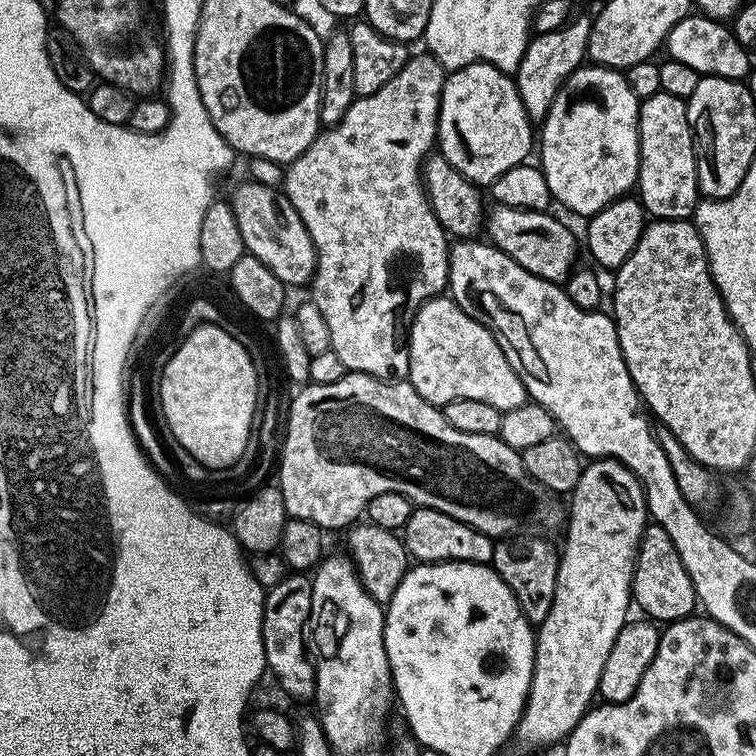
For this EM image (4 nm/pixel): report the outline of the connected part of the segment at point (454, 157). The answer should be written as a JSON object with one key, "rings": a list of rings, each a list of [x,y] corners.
{"rings":[[[478,63],[471,64],[465,68],[459,68],[456,72],[451,73],[444,81],[444,89],[440,95],[440,121],[438,122],[438,152],[446,158],[446,162],[450,162],[450,166],[454,166],[454,170],[458,170],[467,179],[477,186],[490,186],[498,178],[498,174],[506,174],[506,170],[510,170],[510,166],[518,166],[525,163],[529,159],[528,151],[534,148],[534,124],[528,119],[526,110],[522,106],[522,98],[516,89],[515,79],[509,73],[499,72],[493,64]]]}

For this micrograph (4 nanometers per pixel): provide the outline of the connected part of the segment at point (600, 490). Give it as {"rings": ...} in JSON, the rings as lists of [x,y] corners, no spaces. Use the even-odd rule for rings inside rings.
{"rings":[[[596,458],[591,462],[585,463],[578,478],[578,486],[570,494],[570,500],[572,500],[572,505],[569,503],[566,508],[566,533],[568,532],[568,537],[564,540],[564,552],[562,548],[562,551],[559,553],[560,565],[558,566],[556,589],[554,590],[554,602],[550,606],[550,614],[546,614],[546,618],[538,625],[534,674],[530,682],[528,700],[524,703],[524,712],[520,715],[519,722],[516,723],[516,731],[514,733],[515,743],[520,743],[524,748],[548,748],[551,744],[558,743],[557,745],[559,745],[561,742],[567,741],[569,734],[574,730],[574,726],[578,726],[578,722],[593,703],[594,697],[597,695],[596,687],[602,678],[602,666],[606,666],[606,657],[610,654],[610,646],[614,646],[614,638],[618,638],[618,634],[624,628],[630,616],[628,604],[630,608],[630,605],[633,603],[632,565],[636,562],[636,551],[640,545],[644,529],[650,523],[648,499],[644,496],[644,488],[640,484],[640,479],[626,465],[617,460]]]}

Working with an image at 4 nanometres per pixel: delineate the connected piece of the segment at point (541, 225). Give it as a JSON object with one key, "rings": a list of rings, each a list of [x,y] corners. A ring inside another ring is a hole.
{"rings":[[[496,204],[486,212],[487,239],[495,244],[498,250],[510,254],[522,270],[530,270],[543,280],[563,282],[573,271],[576,260],[576,236],[560,220],[552,217],[551,211],[535,212]]]}

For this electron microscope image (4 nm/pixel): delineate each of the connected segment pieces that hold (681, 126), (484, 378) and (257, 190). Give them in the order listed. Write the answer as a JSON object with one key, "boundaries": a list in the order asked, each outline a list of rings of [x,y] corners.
{"boundaries":[[[[659,92],[640,101],[640,179],[638,199],[649,217],[657,220],[686,220],[695,213],[700,196],[696,169],[696,142],[688,121],[688,105],[674,94]]],[[[448,294],[427,300],[412,319],[412,327],[408,329],[407,379],[426,402],[437,406],[458,398],[474,398],[478,402],[490,402],[490,406],[501,413],[530,400],[522,378],[518,378],[514,366],[506,362],[506,354],[502,354],[496,337],[463,312]]],[[[245,182],[233,190],[232,196],[230,195],[230,203],[238,218],[238,230],[242,230],[242,242],[245,249],[251,255],[257,256],[285,286],[311,285],[312,275],[316,273],[316,247],[312,244],[312,239],[302,218],[298,218],[298,210],[294,210],[294,206],[288,201],[288,197],[284,195],[283,191],[280,188]]]]}

